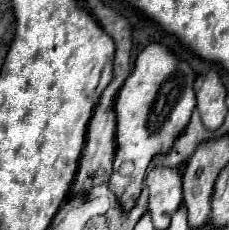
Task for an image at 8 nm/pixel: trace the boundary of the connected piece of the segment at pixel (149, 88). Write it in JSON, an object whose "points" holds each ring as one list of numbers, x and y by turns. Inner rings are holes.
{"points":[[149,44,135,60,135,70,125,80,115,102,117,116,117,152,113,162,113,174,109,178,109,188,115,192,123,212,129,212,139,194,145,172,157,154,167,154,173,148,175,138,181,136,195,110,193,92,195,72,183,60,177,60,165,46],[129,160,133,162,133,172,127,176,119,174,119,166]]}

